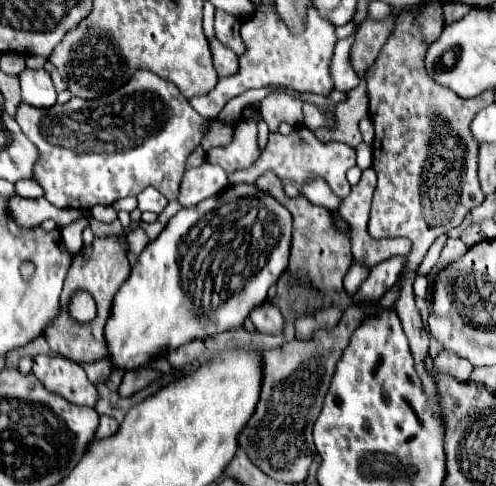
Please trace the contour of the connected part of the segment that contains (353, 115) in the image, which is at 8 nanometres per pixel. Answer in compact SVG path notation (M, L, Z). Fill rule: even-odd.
M361 76L361 84L347 92L347 98L335 106L337 116L337 128L335 130L319 130L315 132L319 140L339 140L345 144L351 144L351 148L357 148L363 138L359 132L359 120L367 116L367 90L365 90L365 78Z

